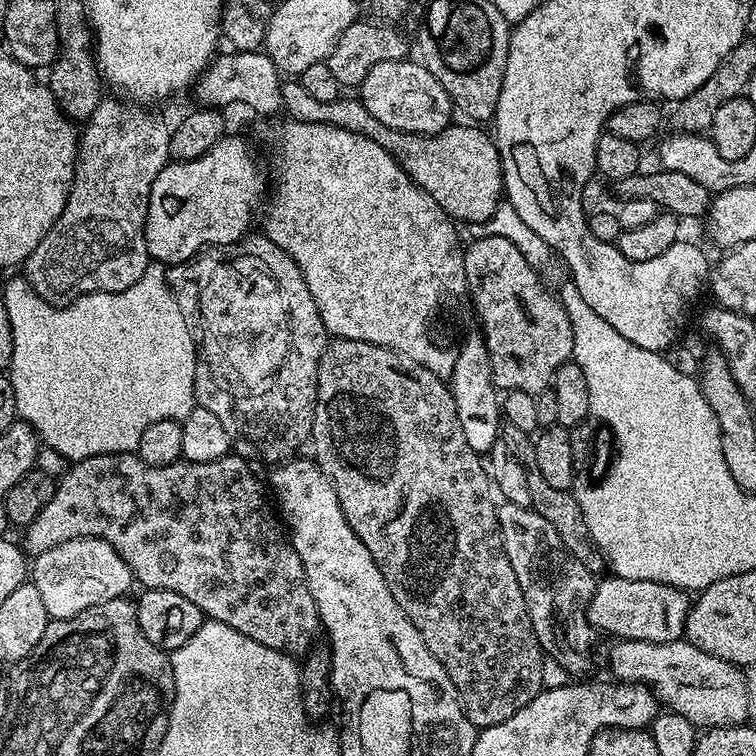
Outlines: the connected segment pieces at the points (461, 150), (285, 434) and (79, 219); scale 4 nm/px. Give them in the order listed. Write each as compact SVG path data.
M294 78L281 83L281 100L283 111L291 120L338 126L377 142L395 157L404 172L426 190L453 221L470 222L472 226L477 226L488 221L502 203L504 177L500 151L497 150L495 139L478 129L481 127L477 125L451 124L432 136L396 131L374 118L357 97L341 96L334 102L320 103L318 98L306 93L305 87Z
M249 234L236 244L216 246L191 261L192 276L196 279L196 304L200 307L200 336L196 349L196 377L194 390L199 407L210 410L226 426L226 434L232 439L232 452L243 456L249 462L265 460L268 466L284 463L293 459L300 447L309 443L316 409L316 387L318 386L318 362L326 350L330 334L325 330L322 318L318 314L318 306L314 306L314 298L310 298L310 286L306 286L306 278L300 268L270 238L263 234Z
M101 99L94 114L83 125L78 140L76 173L72 179L72 189L68 191L66 206L58 222L50 226L46 238L34 246L22 265L29 286L46 301L59 301L59 296L75 298L85 292L121 292L134 286L134 282L142 278L149 266L144 223L154 178L158 178L158 174L170 162L171 131L169 125L164 125L163 118L155 116L152 110L120 100Z

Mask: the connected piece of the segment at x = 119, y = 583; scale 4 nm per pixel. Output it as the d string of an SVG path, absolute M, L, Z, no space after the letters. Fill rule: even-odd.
M97 536L74 538L46 550L46 554L35 557L30 564L30 583L38 586L38 595L53 620L65 620L82 614L82 610L119 600L128 587L133 587L134 577L130 566L106 541Z

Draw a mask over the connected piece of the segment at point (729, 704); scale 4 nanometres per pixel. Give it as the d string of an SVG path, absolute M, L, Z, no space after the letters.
M684 638L670 642L616 640L608 652L608 668L617 681L646 684L667 711L686 718L697 729L743 724L748 717L748 684L735 664L689 644Z

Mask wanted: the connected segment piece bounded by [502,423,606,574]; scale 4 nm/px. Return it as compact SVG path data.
M505 423L502 428L502 439L512 447L514 454L518 454L518 462L524 464L526 483L530 485L532 511L542 514L542 518L546 518L546 522L550 522L550 526L554 526L554 530L558 530L558 538L562 538L563 547L574 558L578 558L578 562L582 562L582 566L586 566L586 570L590 570L593 574L603 573L606 568L604 553L592 543L592 536L584 521L579 499L571 491L554 490L554 486L550 486L550 482L546 482L546 478L542 478L538 461L534 459L534 454L530 451L529 433L518 430L518 426Z

